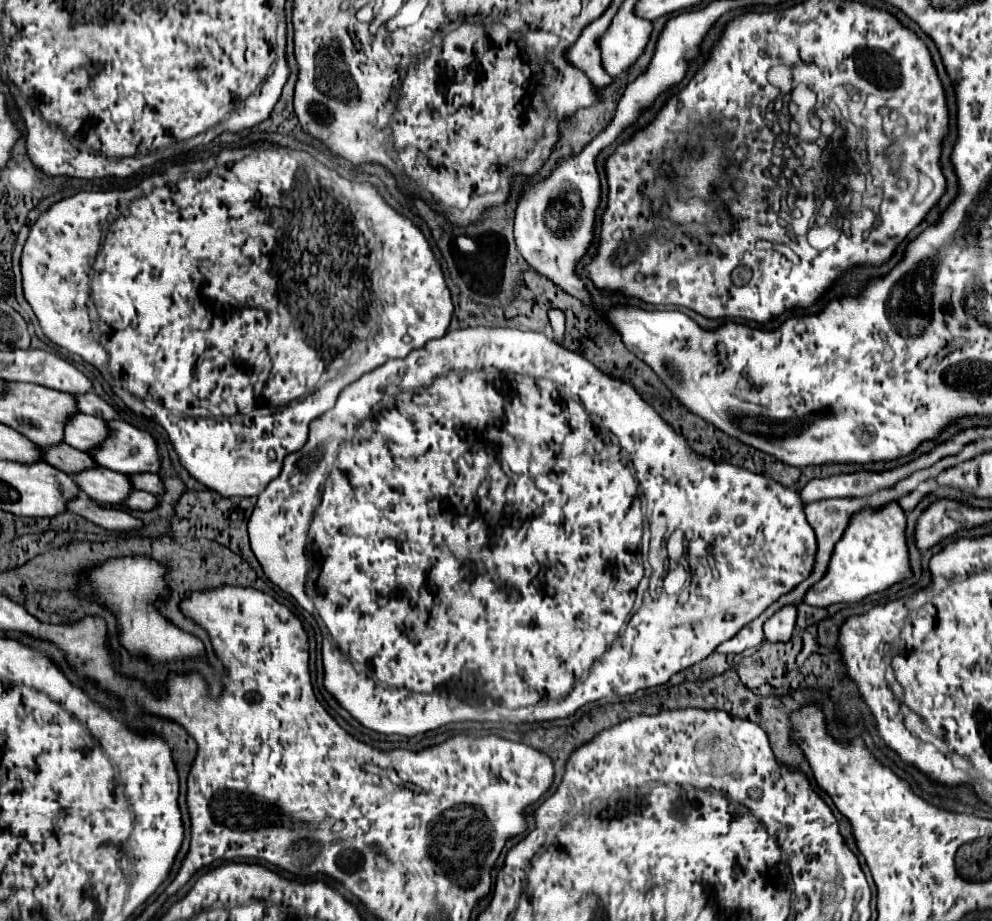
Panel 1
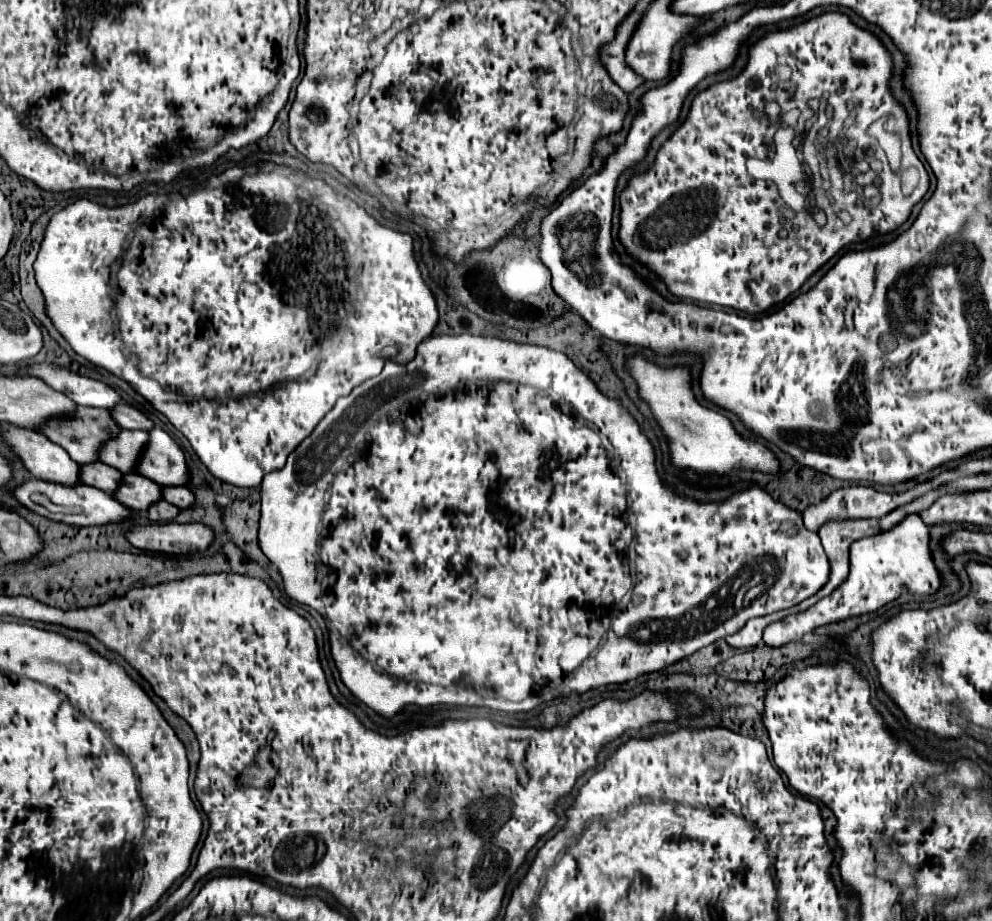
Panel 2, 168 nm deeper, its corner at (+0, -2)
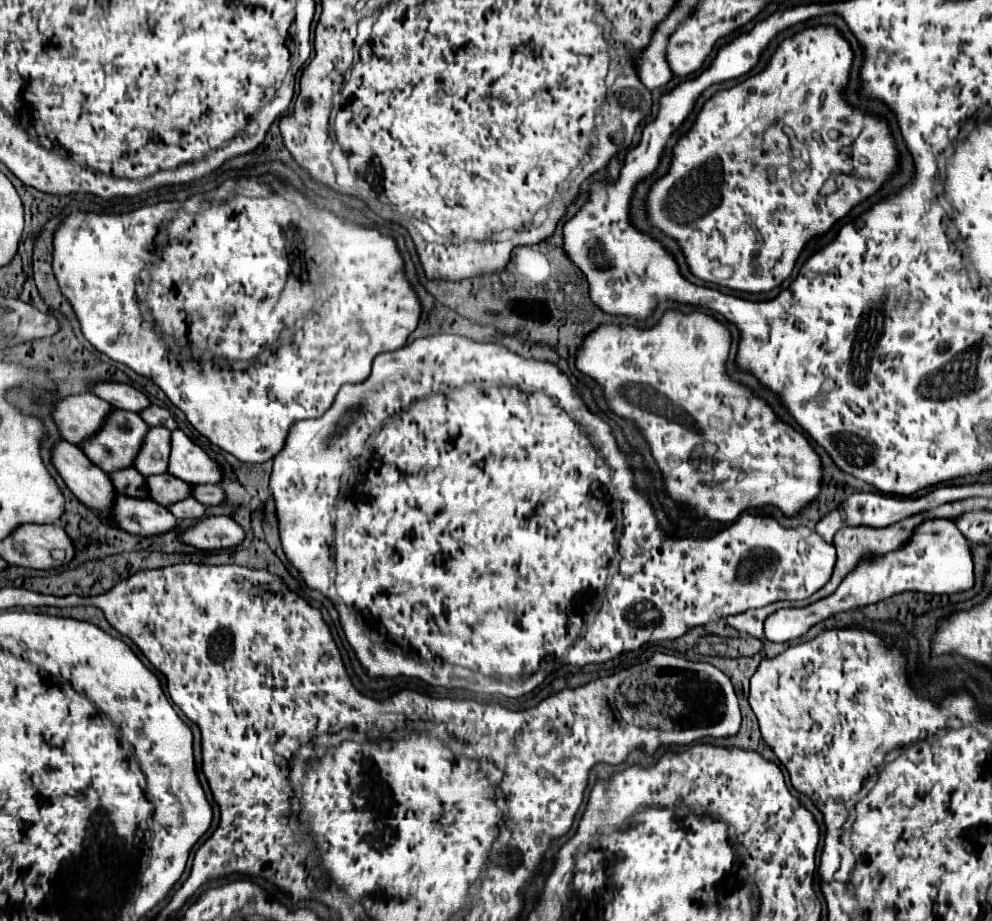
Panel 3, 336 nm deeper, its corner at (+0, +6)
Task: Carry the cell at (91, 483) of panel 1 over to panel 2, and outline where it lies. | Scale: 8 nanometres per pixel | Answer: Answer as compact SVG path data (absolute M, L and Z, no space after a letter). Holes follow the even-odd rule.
M123 474L113 498L129 510L145 512L151 502L161 500L161 488L159 484L141 474Z

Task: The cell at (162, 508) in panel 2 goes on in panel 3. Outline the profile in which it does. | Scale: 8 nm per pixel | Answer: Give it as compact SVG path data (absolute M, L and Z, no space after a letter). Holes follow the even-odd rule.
M187 498L185 502L177 502L173 506L169 506L169 512L173 516L177 516L179 520L197 520L205 516L205 506L201 502L197 502L195 498Z

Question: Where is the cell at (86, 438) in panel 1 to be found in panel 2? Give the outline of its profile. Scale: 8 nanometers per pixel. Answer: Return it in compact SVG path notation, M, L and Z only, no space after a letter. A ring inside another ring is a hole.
M121 430L117 436L113 436L101 444L99 460L109 466L115 466L123 474L133 472L137 454L141 452L141 446L145 446L145 442L147 442L147 432Z

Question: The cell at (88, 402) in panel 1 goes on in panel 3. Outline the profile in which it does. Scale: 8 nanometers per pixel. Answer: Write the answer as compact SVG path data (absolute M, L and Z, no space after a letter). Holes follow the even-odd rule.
M149 406L149 410L141 412L141 418L145 418L151 426L163 426L167 430L175 430L177 422L173 418L173 414L167 408L159 408L159 406Z

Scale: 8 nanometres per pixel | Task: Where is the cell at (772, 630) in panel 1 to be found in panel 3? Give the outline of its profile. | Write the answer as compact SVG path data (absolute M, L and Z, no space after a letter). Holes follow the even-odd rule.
M929 520L915 530L913 542L905 544L901 550L889 552L887 558L863 560L853 572L845 576L841 586L825 600L819 600L805 608L787 608L771 614L765 620L765 638L769 642L795 640L803 636L813 624L823 622L833 614L869 606L905 590L925 592L925 594L955 594L955 592L971 590L973 584L975 584L975 568L973 568L973 554L969 550L967 538L957 530L953 522Z

